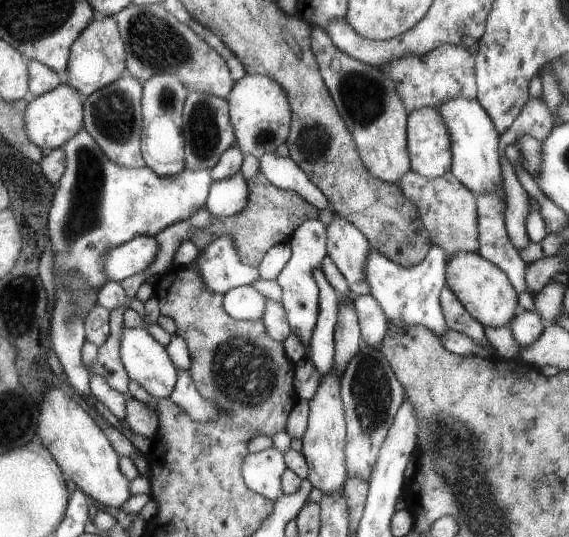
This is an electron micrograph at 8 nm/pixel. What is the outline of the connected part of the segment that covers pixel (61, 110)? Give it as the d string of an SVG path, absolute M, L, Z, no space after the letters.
M61 82L49 92L37 96L27 103L23 112L23 128L31 144L35 144L39 150L53 150L63 146L75 132L81 128L83 118L84 97L73 90L71 86Z

